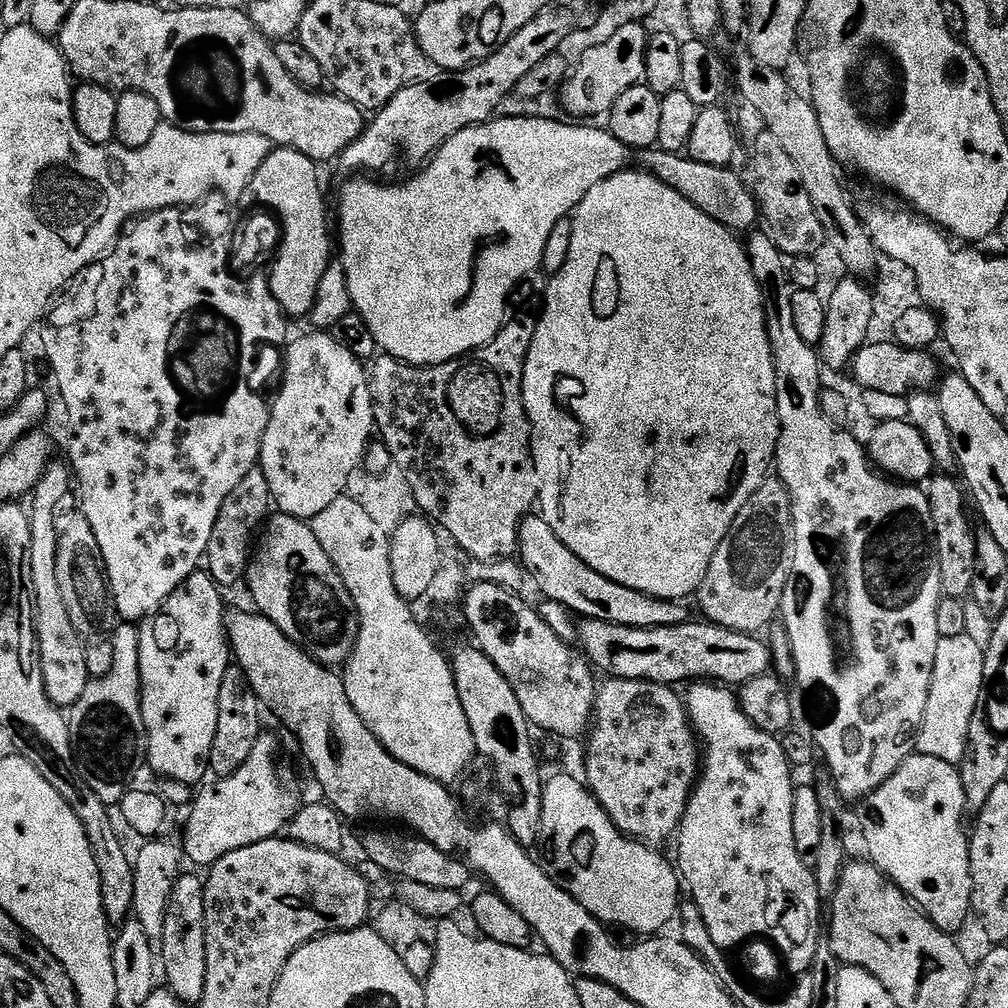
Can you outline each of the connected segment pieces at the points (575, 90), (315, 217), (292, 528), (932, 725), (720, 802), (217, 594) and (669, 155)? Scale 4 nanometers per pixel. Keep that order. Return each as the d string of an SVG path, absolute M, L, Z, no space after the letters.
M634 23L622 26L616 31L609 31L604 36L605 40L601 44L596 44L580 60L580 65L571 69L570 75L562 84L562 91L559 93L559 101L565 113L569 112L569 117L580 118L576 116L600 116L607 117L611 112L614 102L626 94L636 84L644 80L644 71L646 70L646 54L648 53L649 29L644 29L643 23Z
M277 147L266 162L258 166L250 185L255 202L276 204L288 220L288 244L284 244L280 269L270 285L274 298L282 306L285 316L307 317L320 296L320 284L328 265L334 260L334 236L328 233L328 208L324 205L324 192L320 189L317 161L306 158L293 148Z
M283 514L269 519L259 537L254 559L248 566L247 584L248 592L256 603L253 604L255 611L274 622L274 626L278 626L278 630L282 630L282 634L286 634L286 638L294 641L303 652L333 670L347 665L352 659L360 637L360 615L354 606L354 598L350 598L350 590L346 590L346 582L342 582L342 574L338 574L326 550L322 550L322 542L318 542L309 521Z
M971 635L940 639L938 654L934 654L934 674L926 698L926 714L914 741L919 755L957 766L964 763L969 755L970 718L974 718L978 698L986 692L986 681L982 678L983 665L984 648Z
M696 682L691 685L686 699L688 718L692 721L692 731L696 733L699 743L702 745L702 767L698 777L698 783L692 789L692 797L688 799L688 805L684 811L684 816L680 820L678 835L675 837L676 856L675 863L678 865L679 875L682 877L683 887L690 895L691 903L698 906L702 914L702 922L714 938L714 942L725 950L735 950L743 940L752 940L761 936L764 940L769 940L771 947L779 953L780 959L786 966L796 968L796 977L803 977L811 973L814 962L815 946L818 939L816 931L820 928L820 905L822 899L819 896L816 885L816 873L806 863L805 857L794 846L794 783L792 784L792 774L794 768L789 764L781 741L775 735L764 733L755 724L748 720L746 714L740 709L740 701L735 695L732 696L727 687L717 686L712 682Z
M197 570L193 572L189 580L184 580L174 594L170 594L168 601L163 604L159 612L148 617L139 625L140 633L140 709L144 719L144 729L148 732L148 747L146 749L146 764L149 764L157 773L157 777L165 780L177 780L193 786L199 785L204 772L209 771L208 759L214 746L214 734L218 730L218 690L222 690L222 678L230 666L230 645L228 643L228 625L226 623L226 611L224 612L224 596L219 584L208 575L207 571Z
M644 150L639 153L639 156L644 163L641 165L647 171L657 176L662 182L666 182L670 190L678 190L682 198L694 202L694 206L698 206L702 214L714 218L722 226L732 229L737 234L747 233L757 227L758 205L753 189L749 185L747 188L743 178L738 173L732 172L731 167L706 166L687 155L663 150Z

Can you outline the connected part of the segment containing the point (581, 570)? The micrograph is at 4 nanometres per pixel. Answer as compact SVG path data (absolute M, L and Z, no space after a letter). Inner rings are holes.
M529 514L520 523L518 560L527 579L532 584L536 583L536 588L541 592L541 597L544 600L558 602L563 608L568 609L569 613L585 620L601 620L602 622L610 622L614 626L628 626L630 628L666 628L689 623L690 616L684 609L683 603L675 600L659 600L653 596L642 594L638 590L630 590L626 586L598 574L598 570L586 566L586 562L582 562L582 558L578 558L578 554L574 554L574 550L570 550L570 546L566 546L562 542L562 538L558 538L558 534L554 534L554 530L550 530L550 522L546 522L544 517L539 514Z

